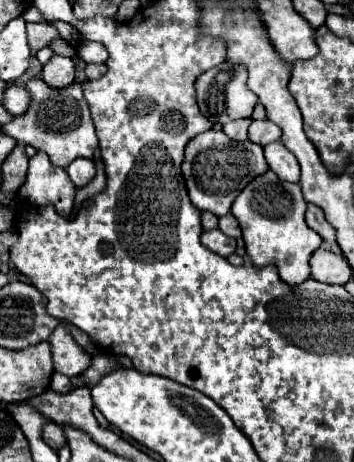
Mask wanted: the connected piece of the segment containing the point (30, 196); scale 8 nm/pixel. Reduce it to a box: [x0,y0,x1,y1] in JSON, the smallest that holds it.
[18,152,76,216]

